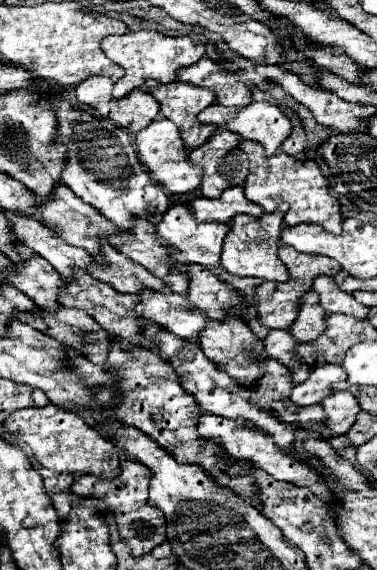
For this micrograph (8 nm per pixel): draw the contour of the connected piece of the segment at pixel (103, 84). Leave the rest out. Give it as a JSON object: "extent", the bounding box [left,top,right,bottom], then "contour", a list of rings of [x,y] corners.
{"extent":[75,76,113,106],"contour":[[[89,76],[75,86],[75,96],[81,104],[93,106],[97,102],[111,100],[111,88],[113,88],[111,78],[107,78],[107,76]]]}

